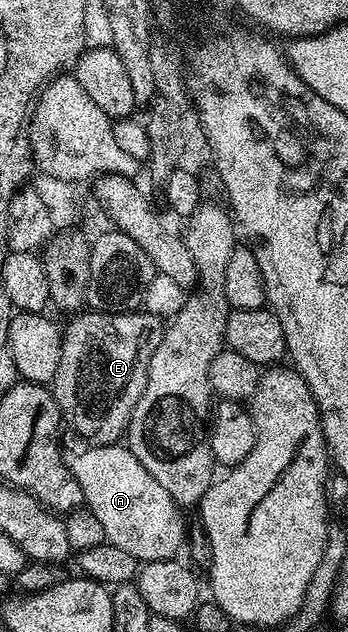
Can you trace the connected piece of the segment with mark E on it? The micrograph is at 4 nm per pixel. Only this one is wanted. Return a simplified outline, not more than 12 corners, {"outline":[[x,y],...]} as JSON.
{"outline":[[148,311],[75,315],[50,385],[90,444],[127,433],[164,337]]}

